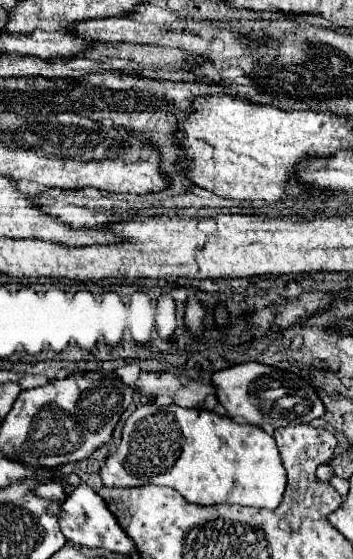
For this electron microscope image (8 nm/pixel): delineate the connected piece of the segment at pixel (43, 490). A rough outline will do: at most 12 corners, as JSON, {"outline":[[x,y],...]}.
{"outline":[[42,484],[36,494],[56,500],[64,496],[60,484]]}

